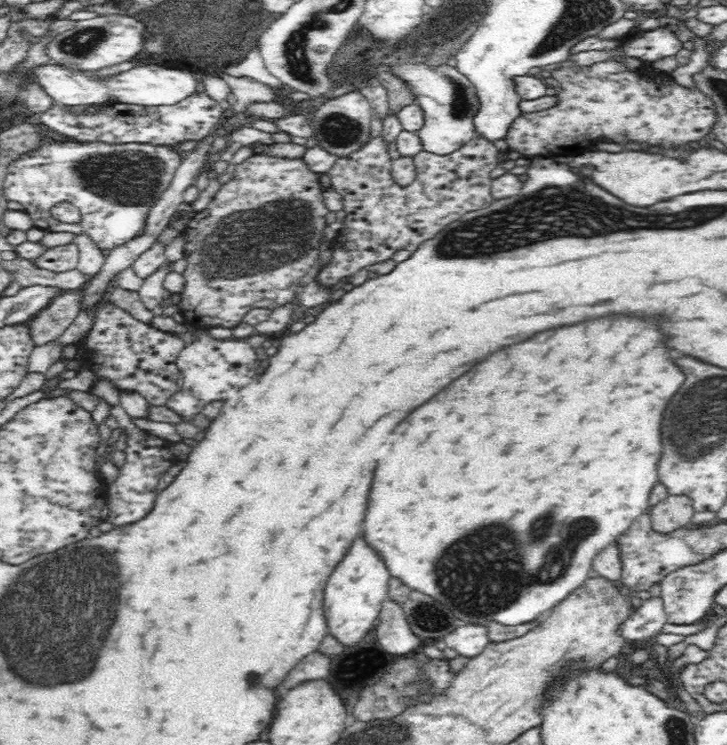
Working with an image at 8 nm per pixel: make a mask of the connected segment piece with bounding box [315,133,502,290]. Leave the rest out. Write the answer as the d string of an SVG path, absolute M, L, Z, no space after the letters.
M382 133L371 135L364 149L341 158L328 173L332 181L330 189L338 192L344 199L343 210L346 211L346 216L343 221L345 227L332 240L331 261L322 266L318 276L315 277L318 287L322 289L331 290L331 287L338 284L340 280L350 279L352 274L364 270L367 266L390 260L400 250L413 253L423 242L440 234L448 224L459 220L466 214L488 208L496 199L491 193L493 179L490 173L496 168L498 159L502 156L493 143L475 137L457 152L445 156L420 152L413 157L417 176L408 185L400 185L393 180L391 174L393 161L390 158L388 143Z

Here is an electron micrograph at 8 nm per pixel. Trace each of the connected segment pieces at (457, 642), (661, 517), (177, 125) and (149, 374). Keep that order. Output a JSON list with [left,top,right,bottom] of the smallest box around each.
[[443,624,489,658],[650,495,695,532],[38,89,223,147],[74,301,188,406]]

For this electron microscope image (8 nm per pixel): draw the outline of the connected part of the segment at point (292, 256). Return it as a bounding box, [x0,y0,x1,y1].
[178,152,330,329]

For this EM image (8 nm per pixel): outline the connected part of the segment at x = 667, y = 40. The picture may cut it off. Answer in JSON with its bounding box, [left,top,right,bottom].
[567,25,679,64]

